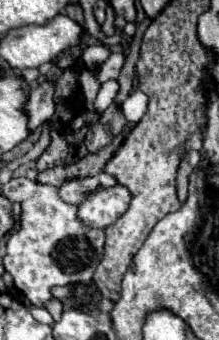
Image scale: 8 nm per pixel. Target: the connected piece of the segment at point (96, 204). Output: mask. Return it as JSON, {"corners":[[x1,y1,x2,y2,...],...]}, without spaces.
{"corners":[[121,184,111,188,97,188,93,192,85,192,83,202,77,206,77,218,89,228,105,230,127,212,129,202,131,192]]}

